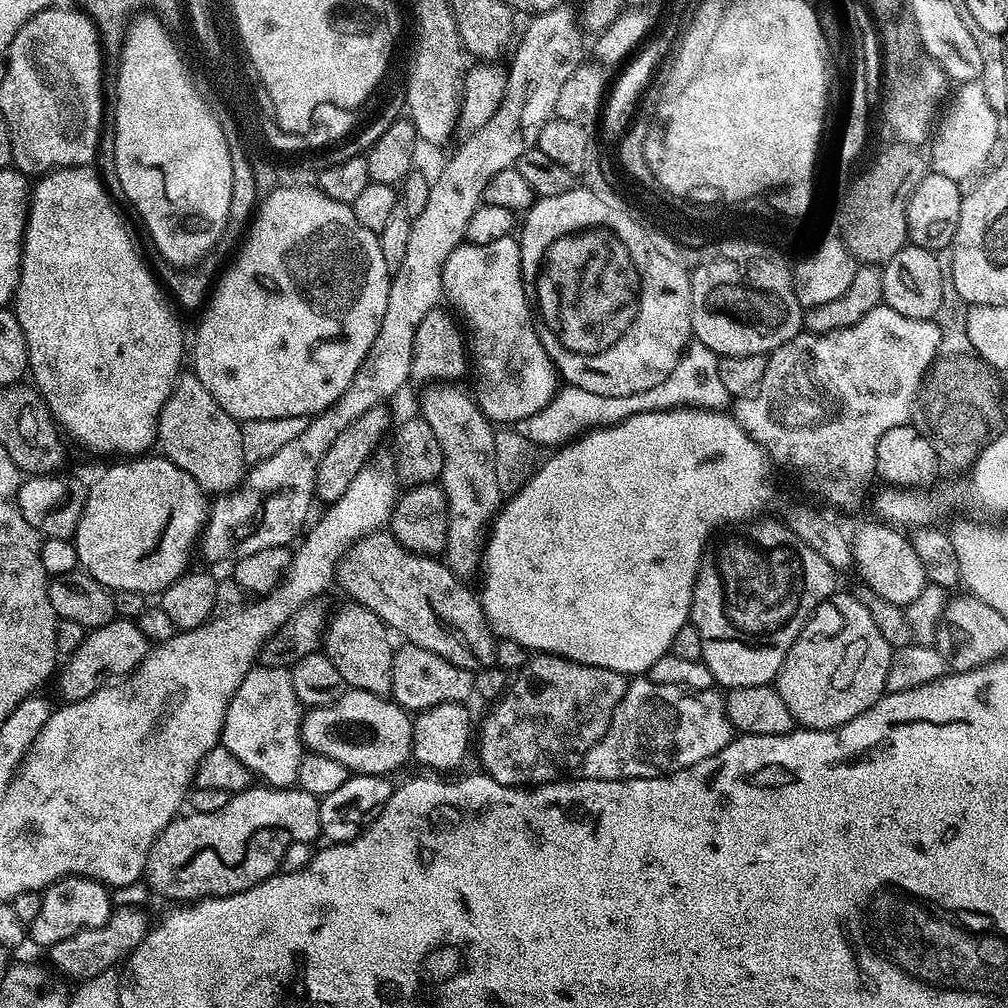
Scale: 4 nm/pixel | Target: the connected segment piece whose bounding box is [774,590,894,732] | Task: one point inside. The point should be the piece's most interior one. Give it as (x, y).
(825, 683)

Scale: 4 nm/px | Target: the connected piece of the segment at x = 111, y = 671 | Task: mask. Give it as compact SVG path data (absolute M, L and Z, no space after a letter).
M114 618L106 626L93 628L71 656L63 661L60 672L60 692L65 701L81 700L94 694L113 678L130 672L146 656L150 643L128 618Z

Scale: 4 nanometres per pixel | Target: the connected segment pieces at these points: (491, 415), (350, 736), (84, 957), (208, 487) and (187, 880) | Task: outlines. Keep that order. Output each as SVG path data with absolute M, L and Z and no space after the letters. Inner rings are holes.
M509 234L498 238L498 242L465 243L455 248L444 263L442 282L443 295L466 325L470 356L474 368L481 372L480 393L474 396L480 411L489 419L512 425L538 414L558 391L558 373L536 332L524 292L519 239Z
M357 688L341 691L330 706L316 706L306 716L302 740L311 751L342 762L349 773L384 776L412 760L412 722L399 704Z
M140 906L113 907L112 916L105 924L100 924L96 928L84 928L78 934L62 938L62 942L53 944L50 949L53 964L60 971L73 976L76 982L90 980L93 976L115 969L144 941L150 927L144 910Z
M194 372L183 373L177 379L177 385L172 389L170 399L163 407L159 416L157 441L161 453L174 462L179 469L186 471L206 494L224 496L233 493L243 481L246 474L246 461L242 454L241 430L239 421L226 414L213 396L204 387Z
M253 786L245 792L229 795L222 810L214 810L210 814L192 812L188 816L184 815L177 815L176 819L171 820L149 845L143 870L147 887L155 895L157 892L168 900L180 900L176 902L196 902L201 898L233 896L250 890L281 871L280 860L286 846L294 842L312 844L321 839L320 800L300 791L296 786Z

